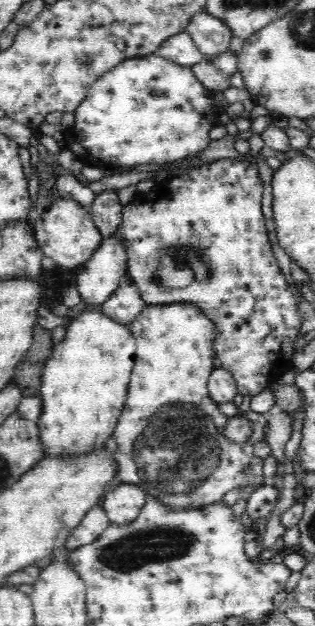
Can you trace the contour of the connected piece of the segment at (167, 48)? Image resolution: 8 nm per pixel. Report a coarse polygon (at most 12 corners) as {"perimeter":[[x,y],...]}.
{"perimeter":[[184,31],[166,39],[157,55],[180,66],[205,60]]}

